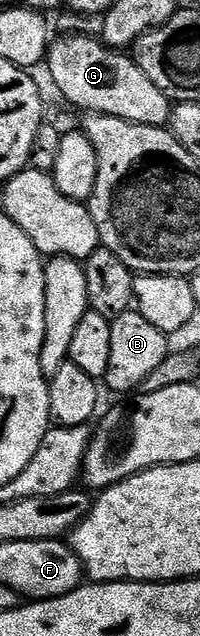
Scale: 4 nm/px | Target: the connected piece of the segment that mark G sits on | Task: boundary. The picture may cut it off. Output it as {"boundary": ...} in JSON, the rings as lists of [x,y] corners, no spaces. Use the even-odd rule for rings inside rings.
{"boundary":[[[96,37],[56,39],[49,48],[48,66],[58,92],[81,112],[106,114],[144,126],[170,125],[174,107],[171,99],[147,80],[128,53],[110,50]]]}

